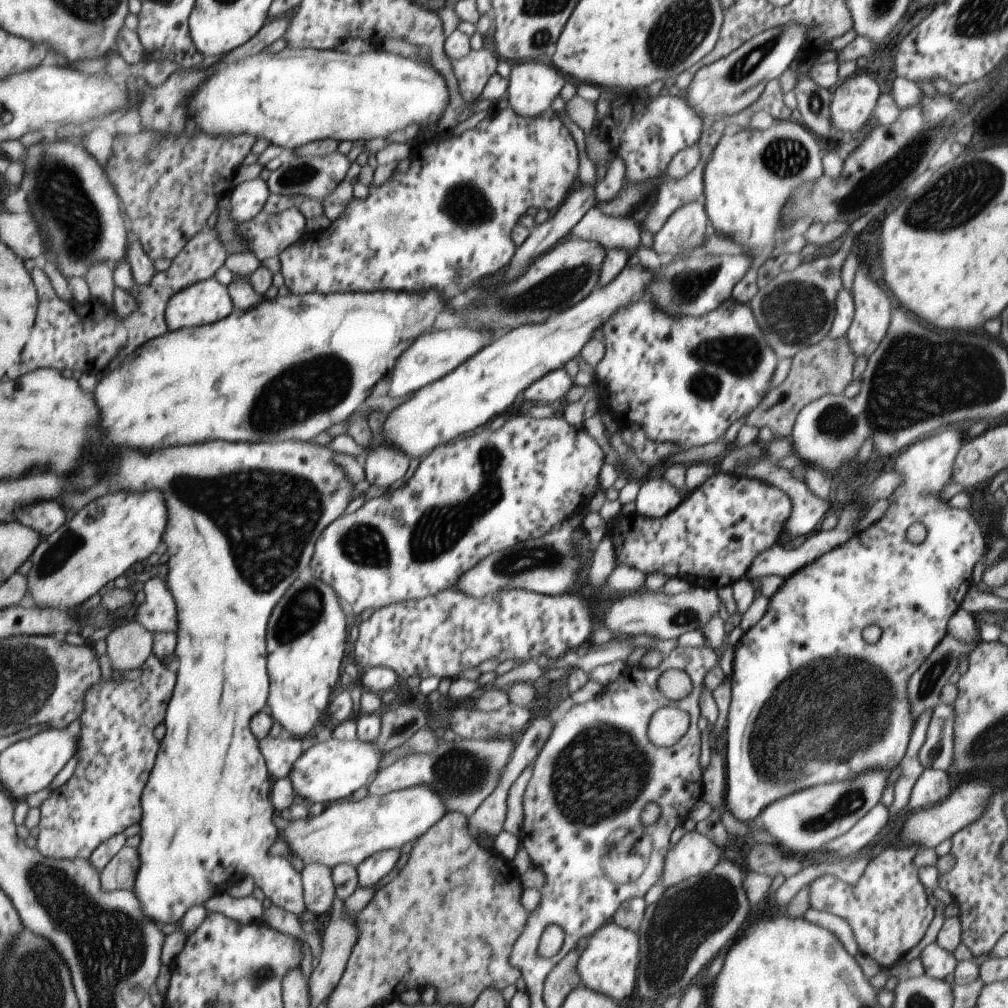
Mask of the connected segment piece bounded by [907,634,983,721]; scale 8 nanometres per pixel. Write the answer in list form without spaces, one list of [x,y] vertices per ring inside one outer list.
[[[948,634],[947,638],[939,643],[930,658],[911,676],[907,686],[914,721],[918,720],[922,712],[938,706],[942,688],[949,683],[952,674],[957,672],[960,658],[969,658],[982,641],[982,638],[978,638],[972,644],[964,644]]]

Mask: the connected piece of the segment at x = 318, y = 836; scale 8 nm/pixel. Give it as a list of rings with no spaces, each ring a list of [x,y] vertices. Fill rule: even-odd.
[[[422,784],[384,796],[367,795],[357,802],[353,798],[341,800],[326,808],[319,816],[308,815],[308,818],[290,821],[286,828],[280,830],[278,839],[288,840],[306,867],[310,864],[326,864],[334,870],[340,864],[350,864],[358,868],[370,855],[407,848],[408,842],[414,843],[416,838],[434,827],[447,813],[444,798],[440,798],[430,786]]]

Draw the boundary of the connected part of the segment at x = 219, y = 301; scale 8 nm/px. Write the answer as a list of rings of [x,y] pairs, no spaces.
[[[214,277],[176,294],[168,307],[167,319],[172,330],[180,330],[186,326],[214,324],[228,318],[236,309],[228,285]]]

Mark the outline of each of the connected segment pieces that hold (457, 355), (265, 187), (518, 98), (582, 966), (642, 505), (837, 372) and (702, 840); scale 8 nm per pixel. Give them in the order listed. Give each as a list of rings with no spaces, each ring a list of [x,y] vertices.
[[[450,328],[448,330],[434,330],[426,332],[424,336],[418,336],[416,342],[408,348],[408,352],[400,355],[390,375],[389,396],[400,398],[410,392],[419,391],[420,388],[434,384],[436,380],[443,379],[450,372],[454,372],[461,364],[467,362],[472,356],[478,354],[484,348],[486,341],[494,339],[492,330],[480,330],[477,328]]]
[[[261,177],[237,186],[232,192],[232,220],[244,224],[256,218],[265,210],[272,193],[269,182]]]
[[[516,62],[508,79],[508,104],[514,112],[526,118],[547,112],[566,84],[564,76],[540,62]]]
[[[614,922],[600,928],[594,936],[590,936],[587,947],[577,962],[578,974],[582,978],[581,984],[594,992],[600,992],[600,994],[616,1000],[616,1002],[627,1000],[626,998],[634,992],[634,976],[636,976],[638,952],[640,952],[636,936],[638,933],[634,930],[622,928]]]
[[[665,478],[646,480],[635,500],[636,513],[649,519],[659,519],[678,508],[688,495],[686,489],[676,488],[671,480]]]
[[[824,336],[818,344],[799,350],[792,358],[786,379],[767,394],[745,422],[748,426],[756,426],[757,429],[768,426],[774,438],[791,436],[796,417],[804,405],[826,395],[842,395],[853,380],[856,354],[848,344],[848,336],[842,338]]]
[[[695,830],[688,832],[668,852],[660,882],[671,887],[692,876],[706,875],[716,868],[720,858],[722,850],[716,846],[716,842]]]

